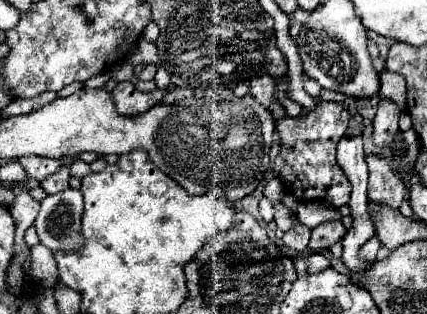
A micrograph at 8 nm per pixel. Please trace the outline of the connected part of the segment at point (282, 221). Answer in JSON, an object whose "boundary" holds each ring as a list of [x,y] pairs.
{"boundary":[[[274,203],[274,207],[276,207],[276,217],[274,217],[274,221],[276,221],[278,229],[290,231],[290,229],[298,223],[298,219],[294,219],[294,215],[290,215],[290,213],[286,211],[284,203]]]}

